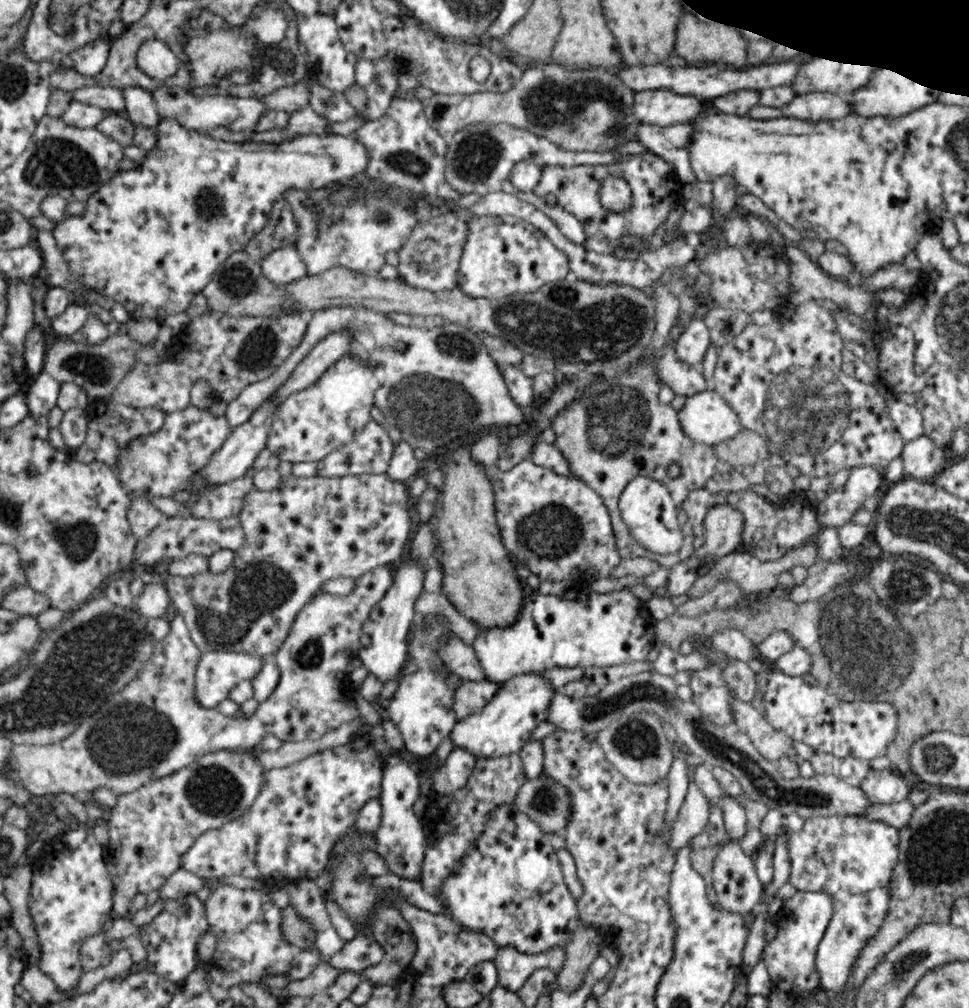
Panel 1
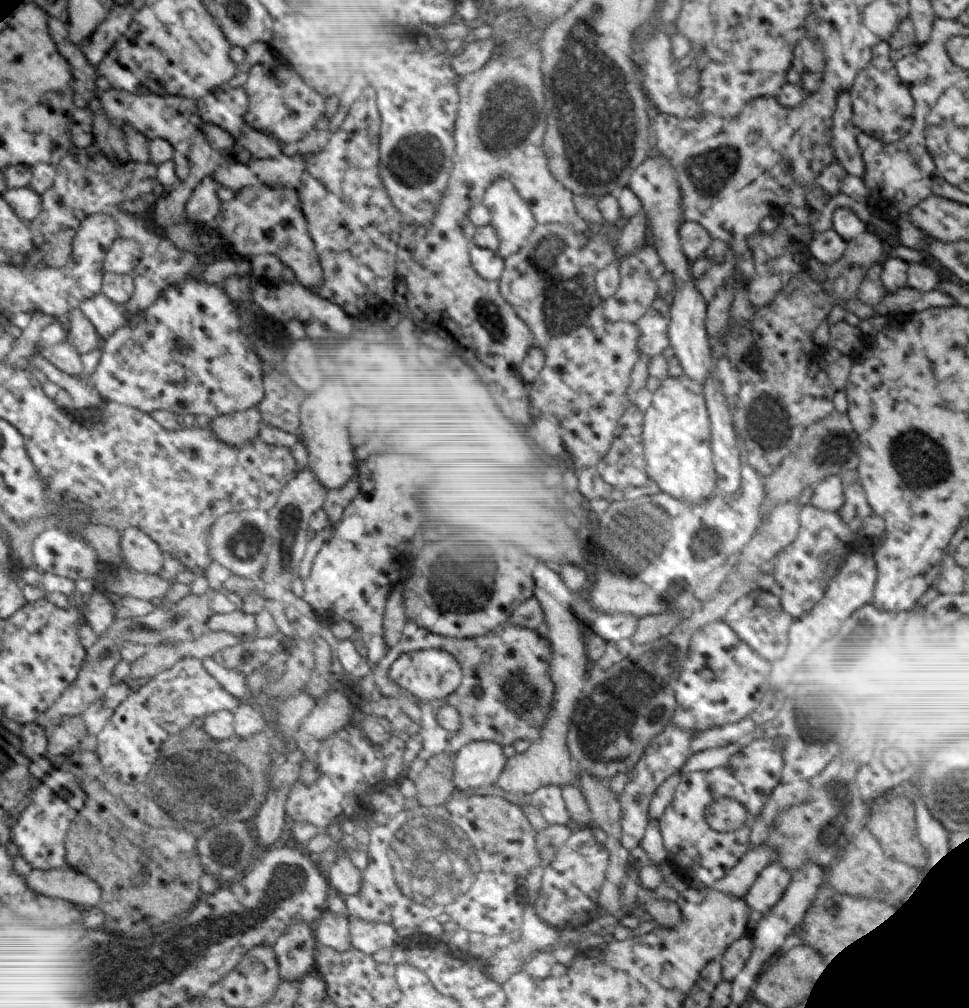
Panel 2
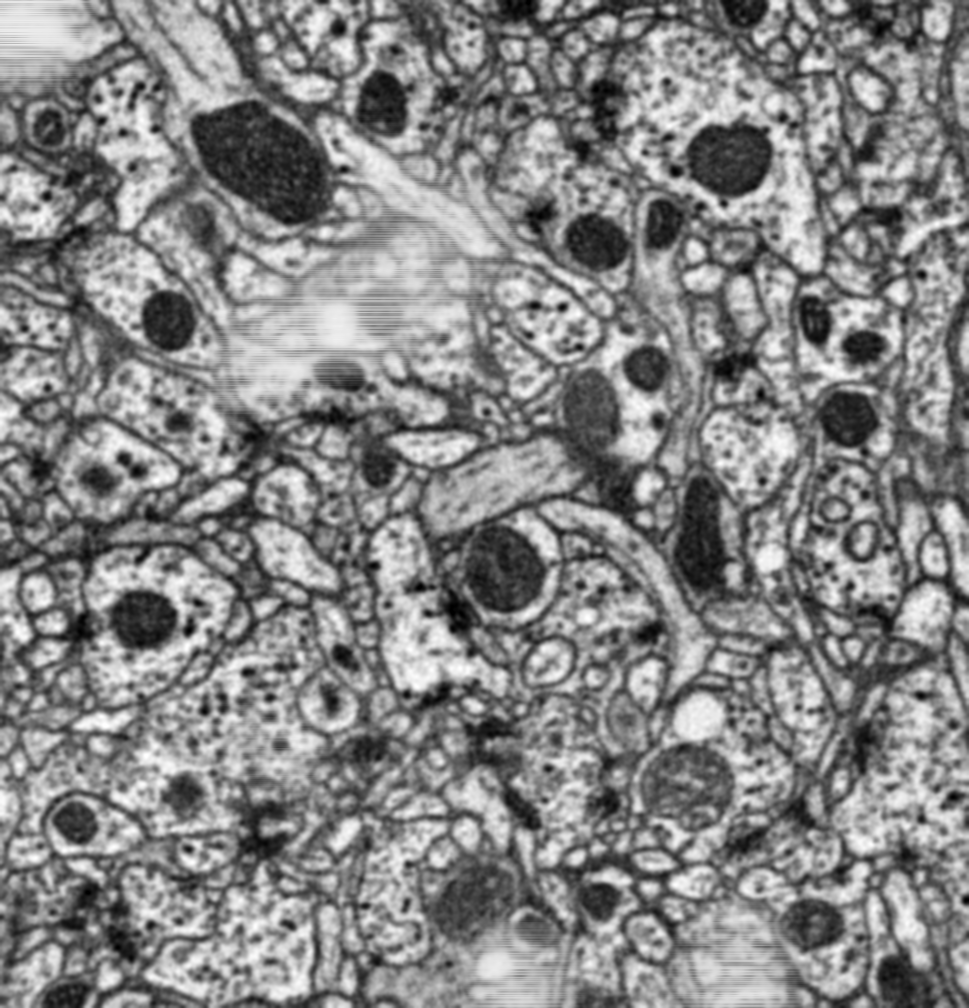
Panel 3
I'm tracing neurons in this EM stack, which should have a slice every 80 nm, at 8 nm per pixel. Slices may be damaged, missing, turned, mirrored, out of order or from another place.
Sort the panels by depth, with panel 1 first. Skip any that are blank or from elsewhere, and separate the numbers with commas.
1, 2, 3

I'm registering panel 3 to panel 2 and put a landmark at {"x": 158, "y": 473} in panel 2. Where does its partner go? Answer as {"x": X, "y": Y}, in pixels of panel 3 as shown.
{"x": 217, "y": 718}

